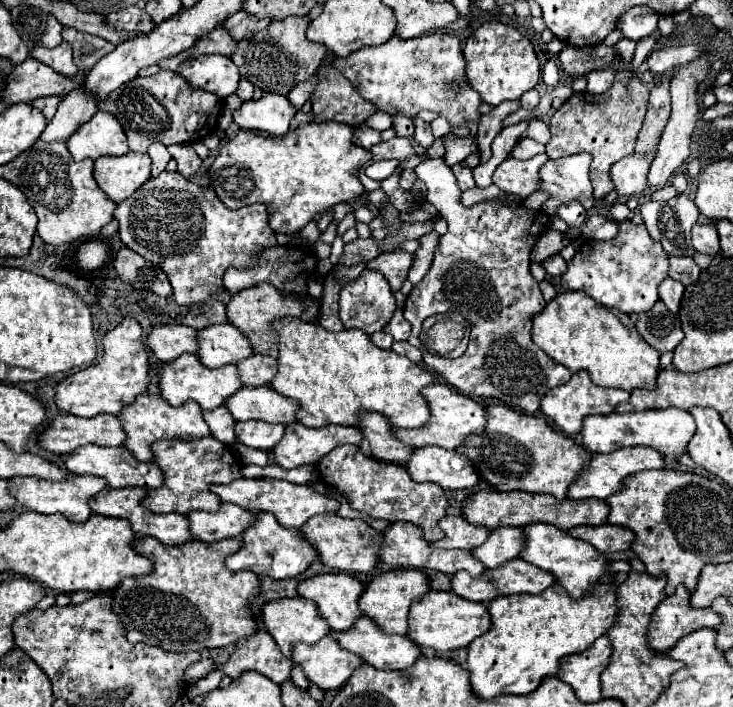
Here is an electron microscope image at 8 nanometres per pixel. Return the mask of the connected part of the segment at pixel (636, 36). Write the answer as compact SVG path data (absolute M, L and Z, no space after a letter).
M634 7L616 21L616 29L632 41L640 41L656 31L658 15L650 7Z

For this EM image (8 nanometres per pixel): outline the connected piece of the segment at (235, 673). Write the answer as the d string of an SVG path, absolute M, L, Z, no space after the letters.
M258 629L248 639L240 639L234 655L230 655L226 665L222 665L222 671L232 681L236 681L244 671L258 671L266 673L266 677L278 685L290 679L290 669L292 661L280 653L276 641L266 633L266 629Z

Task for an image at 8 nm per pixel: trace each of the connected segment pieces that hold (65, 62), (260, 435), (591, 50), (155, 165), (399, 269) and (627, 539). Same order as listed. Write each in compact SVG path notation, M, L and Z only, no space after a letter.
M62 41L62 45L54 47L54 49L46 49L46 47L34 47L30 51L30 57L34 57L36 61L42 61L46 65L50 65L54 71L62 73L62 75L74 75L78 71L78 67L72 61L72 49L68 41Z
M264 421L236 423L238 441L252 449L270 451L278 445L282 435L284 435L284 425L272 425L272 423L264 423Z
M564 45L564 49L558 55L562 69L570 73L572 77L586 75L594 69L604 69L614 61L614 57L616 57L616 51L606 45L596 45L596 47L586 47L586 49Z
M154 141L154 145L148 147L148 155L152 157L152 177L158 177L166 169L166 163L170 161L170 153L166 145L160 145L158 141Z
M390 251L390 253L378 255L366 267L370 271L374 269L378 273L384 273L384 277L390 283L392 291L400 291L410 265L412 265L412 253L406 253L406 251Z
M610 523L596 525L596 527L586 527L586 525L574 527L574 529L570 529L570 535L588 541L602 553L628 551L636 539L636 535L630 529L620 527L620 525L610 525Z

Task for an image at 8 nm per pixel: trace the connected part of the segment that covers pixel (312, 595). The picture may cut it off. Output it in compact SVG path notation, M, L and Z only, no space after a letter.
M324 573L298 585L298 593L318 605L320 615L334 631L352 629L364 615L358 609L358 599L362 597L364 589L364 583L348 573Z

